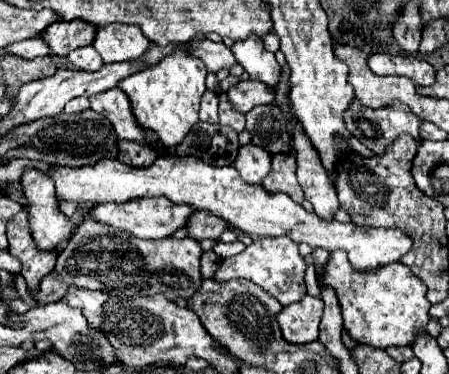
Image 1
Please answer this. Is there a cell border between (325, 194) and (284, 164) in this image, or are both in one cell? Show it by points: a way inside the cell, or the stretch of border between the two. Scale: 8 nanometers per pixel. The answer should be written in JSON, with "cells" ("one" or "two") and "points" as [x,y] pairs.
{"cells":"two","points":[[293,152],[293,154],[295,154],[295,160],[297,163],[298,181],[300,182],[301,188],[304,190],[305,199]]}

